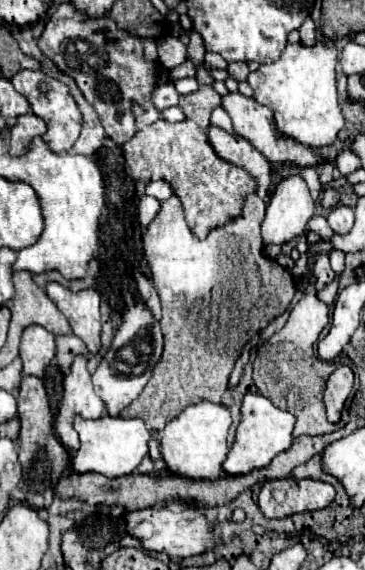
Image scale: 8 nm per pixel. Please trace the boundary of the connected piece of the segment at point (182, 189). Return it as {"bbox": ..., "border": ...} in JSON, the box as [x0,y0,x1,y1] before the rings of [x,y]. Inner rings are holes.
{"bbox":[122,85,256,237],"border":[[[202,85],[196,93],[180,97],[180,107],[188,117],[184,123],[168,123],[160,119],[140,129],[122,147],[126,173],[132,173],[134,181],[140,185],[152,179],[168,181],[184,205],[190,229],[198,237],[204,237],[210,229],[238,217],[244,197],[256,191],[254,179],[244,169],[220,159],[208,143],[206,131],[210,127],[210,113],[220,105],[220,101],[222,97],[214,91],[214,87]]]}

